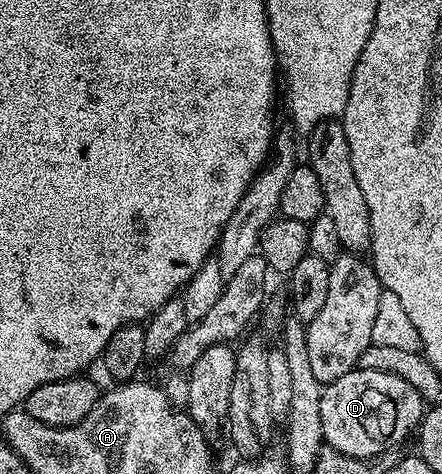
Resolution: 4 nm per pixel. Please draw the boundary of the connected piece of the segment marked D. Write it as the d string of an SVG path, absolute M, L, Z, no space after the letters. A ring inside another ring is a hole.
M358 368L344 374L336 382L325 385L320 402L322 439L329 447L355 458L373 458L391 446L398 446L406 435L413 433L422 419L422 395L404 378L384 374L380 370Z

